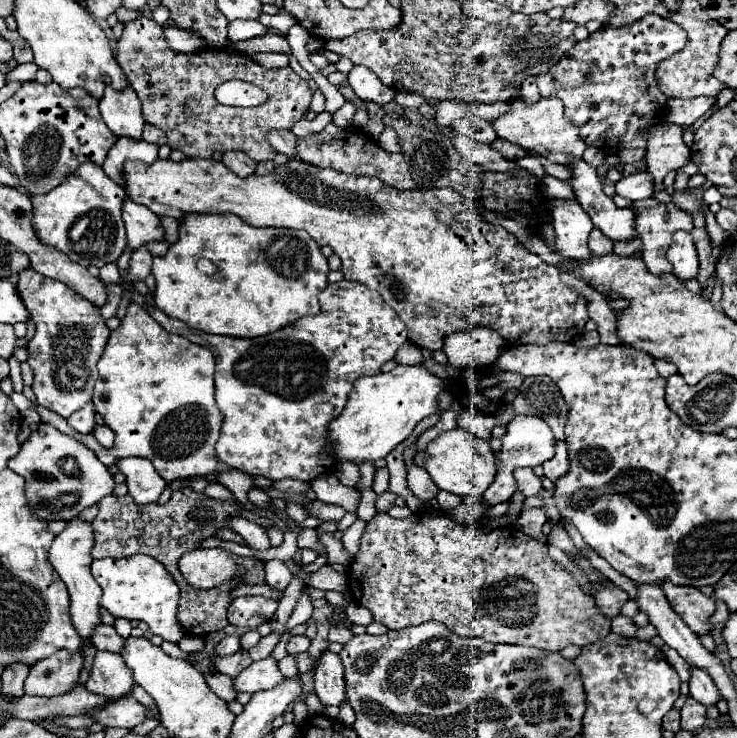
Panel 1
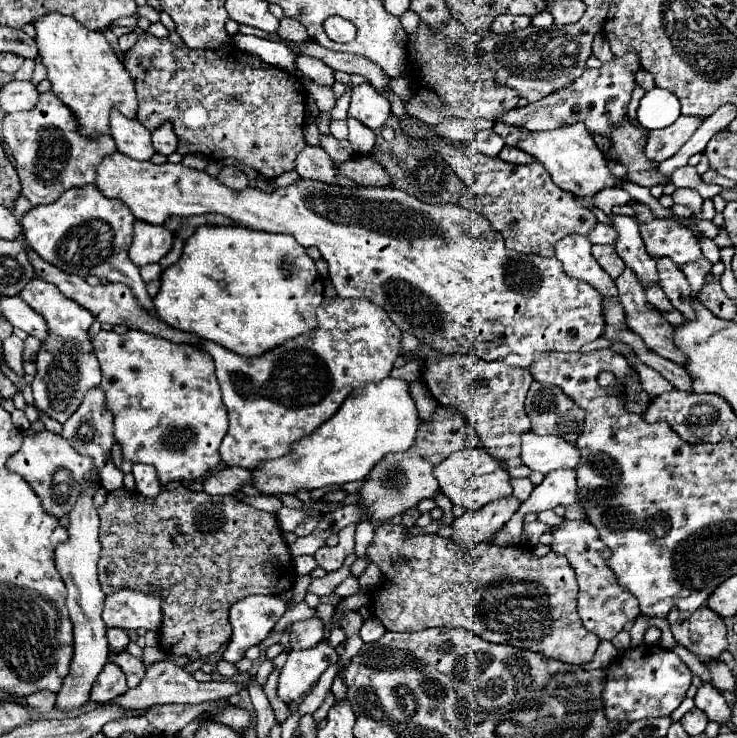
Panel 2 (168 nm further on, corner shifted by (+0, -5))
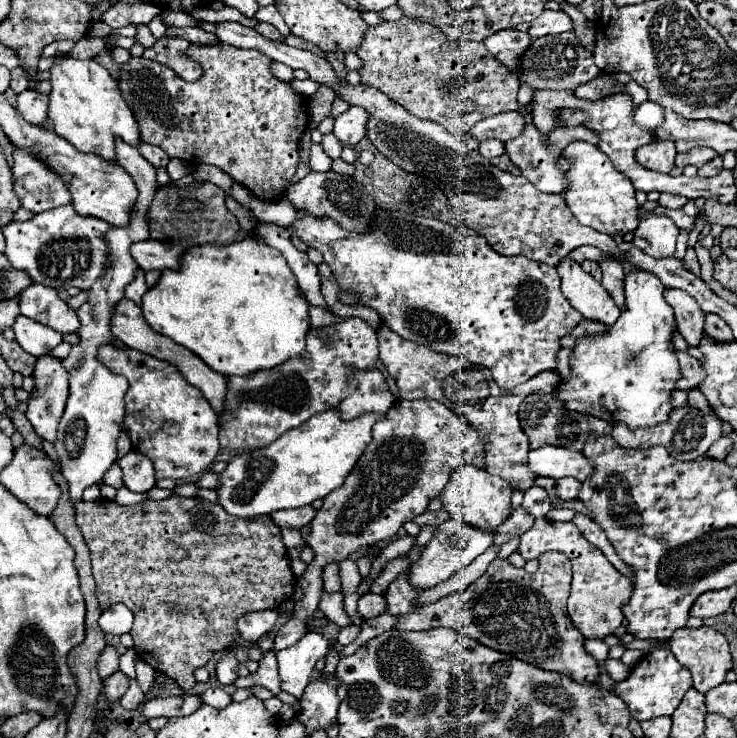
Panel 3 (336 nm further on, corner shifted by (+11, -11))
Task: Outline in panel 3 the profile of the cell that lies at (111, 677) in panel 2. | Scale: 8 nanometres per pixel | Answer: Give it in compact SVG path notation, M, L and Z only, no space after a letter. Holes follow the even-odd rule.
M118 670L112 676L108 676L108 678L102 680L102 692L100 694L108 702L116 702L124 694L124 688L128 688L128 676Z

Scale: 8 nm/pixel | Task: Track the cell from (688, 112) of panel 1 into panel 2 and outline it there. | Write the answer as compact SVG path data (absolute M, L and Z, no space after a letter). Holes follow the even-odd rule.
M679 116L679 120L669 128L651 130L649 142L645 146L645 156L655 162L663 162L675 156L697 128L699 128L697 116Z

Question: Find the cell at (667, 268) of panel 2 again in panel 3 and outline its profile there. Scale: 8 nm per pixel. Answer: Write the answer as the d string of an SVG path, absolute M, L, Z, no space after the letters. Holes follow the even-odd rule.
M664 288L664 298L674 310L678 332L690 346L698 346L704 334L704 312L700 312L696 300L678 288Z

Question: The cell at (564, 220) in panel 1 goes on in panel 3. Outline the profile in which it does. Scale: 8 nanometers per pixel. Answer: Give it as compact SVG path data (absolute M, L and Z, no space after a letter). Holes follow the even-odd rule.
M566 256L556 264L556 270L562 280L562 294L584 318L608 326L618 320L620 308L616 308L614 300L604 292L604 286L586 274L576 260Z

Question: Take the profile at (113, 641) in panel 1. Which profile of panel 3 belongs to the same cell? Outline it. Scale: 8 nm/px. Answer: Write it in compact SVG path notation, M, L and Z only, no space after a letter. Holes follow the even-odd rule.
M130 680L130 686L126 690L126 694L120 698L120 704L126 708L126 710L136 710L140 704L144 702L144 694L140 690L140 684L136 680Z

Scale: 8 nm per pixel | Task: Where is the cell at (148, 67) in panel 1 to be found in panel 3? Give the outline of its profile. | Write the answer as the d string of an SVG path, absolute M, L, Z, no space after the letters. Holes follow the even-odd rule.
M222 42L214 46L192 44L188 58L198 62L204 70L194 82L186 82L166 64L144 60L144 56L132 56L122 64L120 92L140 126L142 142L158 144L170 158L180 158L188 164L204 162L218 166L260 200L280 198L298 168L298 142L309 122L306 100L294 94L288 82L274 78L268 68L272 60L256 50L232 48Z

